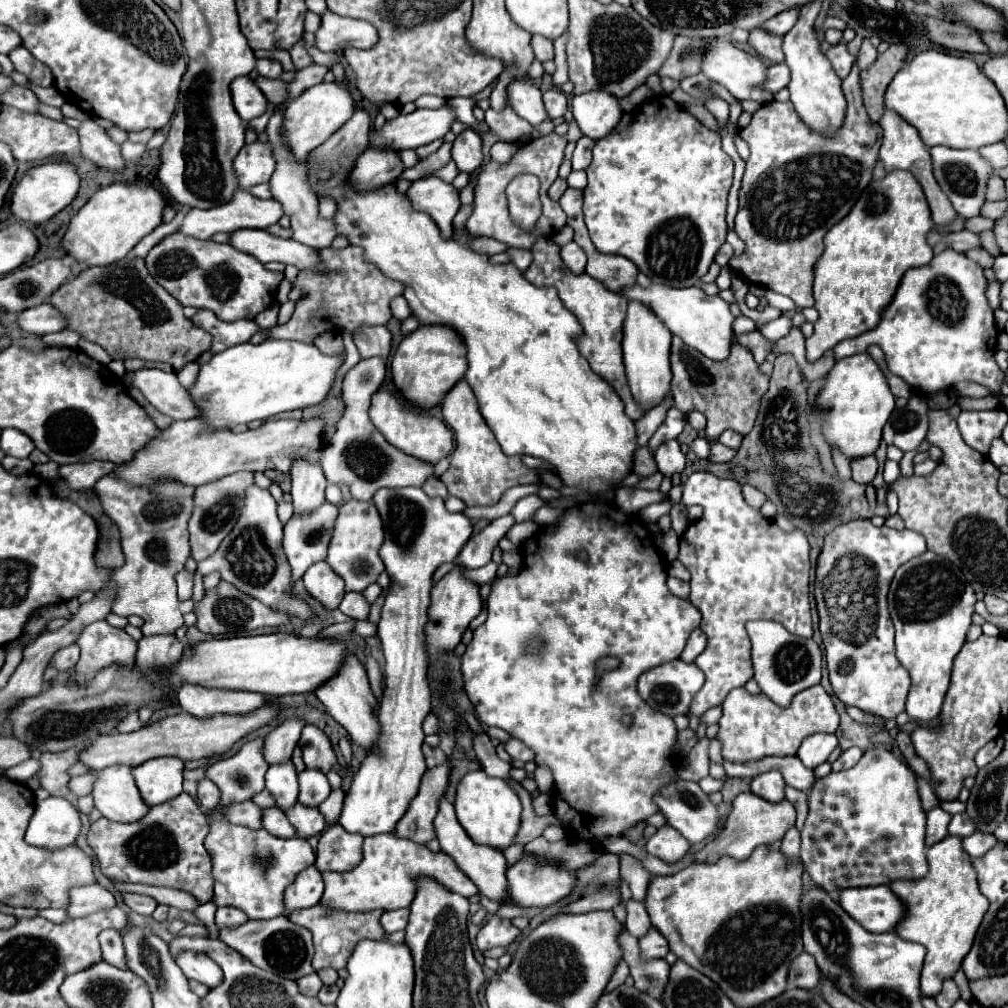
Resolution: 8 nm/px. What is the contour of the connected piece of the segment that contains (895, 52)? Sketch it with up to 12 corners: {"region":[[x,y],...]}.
{"region":[[893,44],[861,72],[863,104],[873,122],[907,48]]}

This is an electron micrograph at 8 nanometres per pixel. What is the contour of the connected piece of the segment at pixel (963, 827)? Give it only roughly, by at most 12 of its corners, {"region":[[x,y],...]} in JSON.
{"region":[[955,814],[949,822],[949,834],[965,838],[975,832],[967,814]]}

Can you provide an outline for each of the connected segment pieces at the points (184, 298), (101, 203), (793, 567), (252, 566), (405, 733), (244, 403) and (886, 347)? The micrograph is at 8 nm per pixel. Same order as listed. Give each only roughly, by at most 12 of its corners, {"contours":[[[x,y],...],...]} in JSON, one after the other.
{"contours":[[[175,232],[145,258],[183,306],[253,320],[283,274]],[[145,182],[97,190],[63,248],[87,266],[125,258],[161,224]],[[691,474],[677,560],[701,612],[689,716],[753,678],[749,620],[813,636],[809,542]],[[257,484],[231,534],[201,576],[221,580],[303,620],[305,602],[287,596],[277,502]],[[381,488],[379,750],[339,824],[393,832],[427,770],[433,572],[473,534],[421,488]],[[275,338],[203,364],[209,428],[323,402],[345,356]],[[943,250],[907,270],[877,344],[923,396],[999,392],[999,332],[977,262]]]}

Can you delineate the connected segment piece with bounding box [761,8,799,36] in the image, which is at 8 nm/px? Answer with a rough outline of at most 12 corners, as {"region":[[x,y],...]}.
{"region":[[799,8],[785,10],[761,28],[783,36],[797,22]]}

